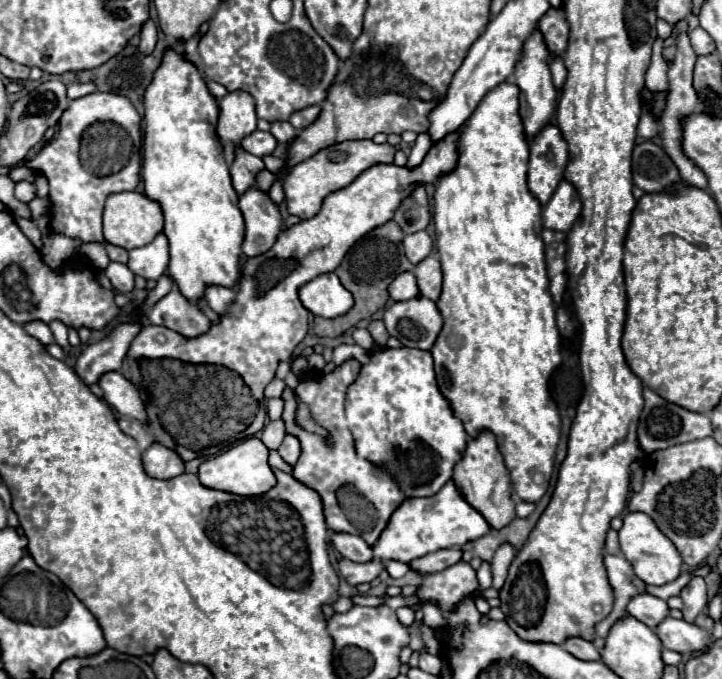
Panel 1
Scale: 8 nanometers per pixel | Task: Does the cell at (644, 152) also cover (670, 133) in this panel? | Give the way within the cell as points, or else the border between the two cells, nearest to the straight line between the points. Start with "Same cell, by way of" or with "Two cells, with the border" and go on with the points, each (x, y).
Two cells, with the border (662, 146), (665, 153), (671, 158), (671, 161), (677, 166), (682, 182)

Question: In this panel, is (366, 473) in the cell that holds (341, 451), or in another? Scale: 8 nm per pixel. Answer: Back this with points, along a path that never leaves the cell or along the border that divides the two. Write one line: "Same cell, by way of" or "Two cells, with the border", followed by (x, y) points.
Same cell, by way of (365, 467)

